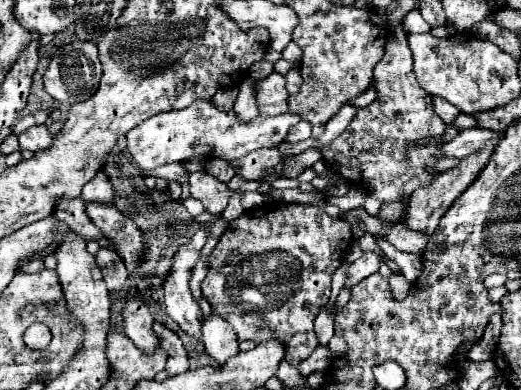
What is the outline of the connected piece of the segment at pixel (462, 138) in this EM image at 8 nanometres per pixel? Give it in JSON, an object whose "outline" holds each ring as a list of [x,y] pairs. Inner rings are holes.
{"outline":[[[472,127],[472,129],[466,129],[462,133],[458,133],[452,141],[444,143],[438,151],[436,151],[436,157],[442,159],[444,155],[446,157],[456,157],[456,159],[462,159],[462,157],[468,157],[472,153],[476,153],[488,139],[496,137],[498,133],[494,131],[488,131],[488,129],[478,129],[478,127]]]}

